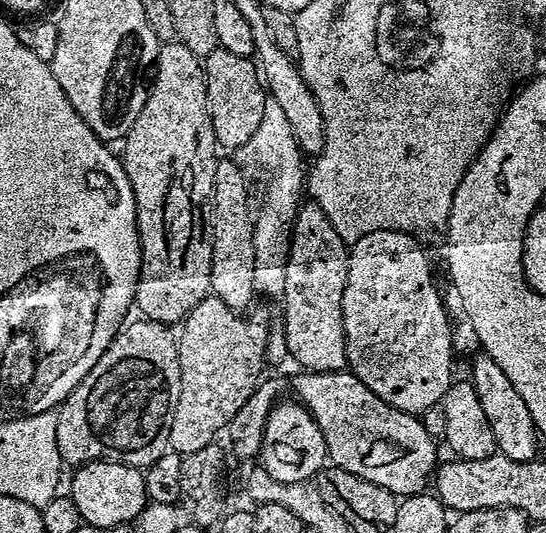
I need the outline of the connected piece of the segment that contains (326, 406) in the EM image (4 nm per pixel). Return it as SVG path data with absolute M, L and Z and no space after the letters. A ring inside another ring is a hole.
M307 371L293 379L293 391L309 408L325 438L332 466L355 473L371 485L379 485L398 497L420 495L430 486L439 466L438 444L427 433L420 418L387 405L359 377L344 371Z

